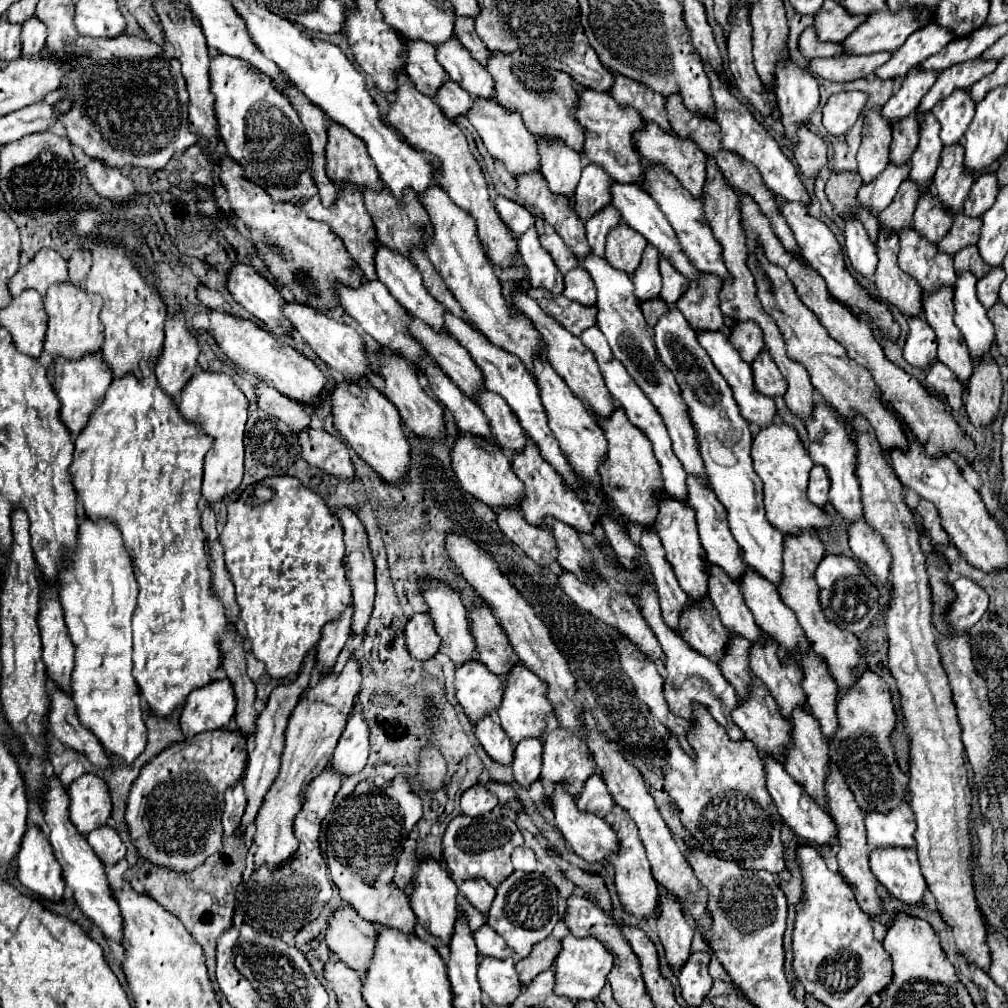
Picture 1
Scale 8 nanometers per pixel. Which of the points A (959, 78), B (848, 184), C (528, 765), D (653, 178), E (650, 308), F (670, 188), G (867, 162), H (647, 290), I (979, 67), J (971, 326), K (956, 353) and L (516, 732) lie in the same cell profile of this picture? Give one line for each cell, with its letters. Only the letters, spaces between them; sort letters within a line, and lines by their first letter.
A I
B
C
D F
E
G
H
J
K
L

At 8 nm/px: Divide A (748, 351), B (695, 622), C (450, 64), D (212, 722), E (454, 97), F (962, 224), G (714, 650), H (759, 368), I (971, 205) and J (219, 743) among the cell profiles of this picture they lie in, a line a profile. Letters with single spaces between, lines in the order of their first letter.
A
B G
C
D
E
F
H
I
J

